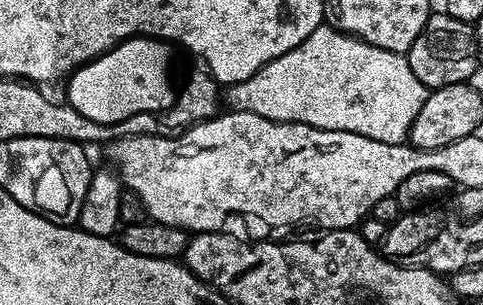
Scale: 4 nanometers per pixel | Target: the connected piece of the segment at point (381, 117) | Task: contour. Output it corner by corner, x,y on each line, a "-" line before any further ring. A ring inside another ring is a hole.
322,25
315,28
311,33
311,37
307,37
299,45
295,45
295,49
291,49
287,53
283,53
283,57
275,57
267,65
263,65
255,72
250,79
236,84
232,88
233,91
228,92
227,99
233,102
234,108
250,111
259,117
267,117
276,123
306,123
312,127
318,127
324,131
346,131
347,133
359,133
363,137
371,137
375,141
383,141
384,143
403,143
408,140
409,130
415,121
415,117
419,117
419,109
423,109
423,101
427,94
427,88
419,81
419,77
415,77
415,73
411,73
411,65
408,58
404,54
396,51
388,51
387,49
379,49
370,43
364,43
361,39
354,39
353,36
345,34
344,31
336,26

